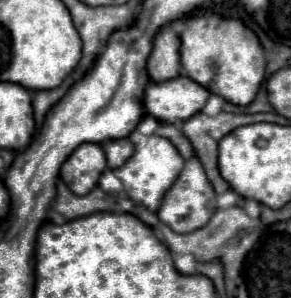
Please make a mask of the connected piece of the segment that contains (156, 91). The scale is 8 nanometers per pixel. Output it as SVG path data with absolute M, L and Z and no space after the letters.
M180 75L170 81L150 83L146 87L144 105L146 111L158 121L174 123L186 121L194 113L198 113L208 97L210 91L206 87L202 87L186 75Z

